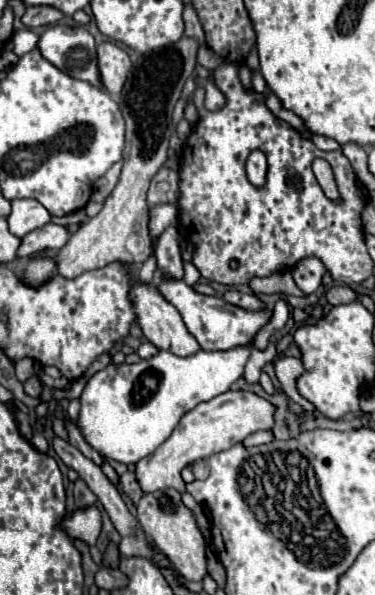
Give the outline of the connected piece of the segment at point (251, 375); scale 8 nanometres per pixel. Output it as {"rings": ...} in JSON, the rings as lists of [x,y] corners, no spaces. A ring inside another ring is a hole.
{"rings":[[[268,344],[268,348],[264,352],[258,352],[258,354],[252,354],[250,360],[246,362],[246,368],[244,368],[244,380],[248,384],[258,384],[258,378],[262,374],[262,366],[270,360],[274,360],[276,356],[276,348],[272,344]]]}

